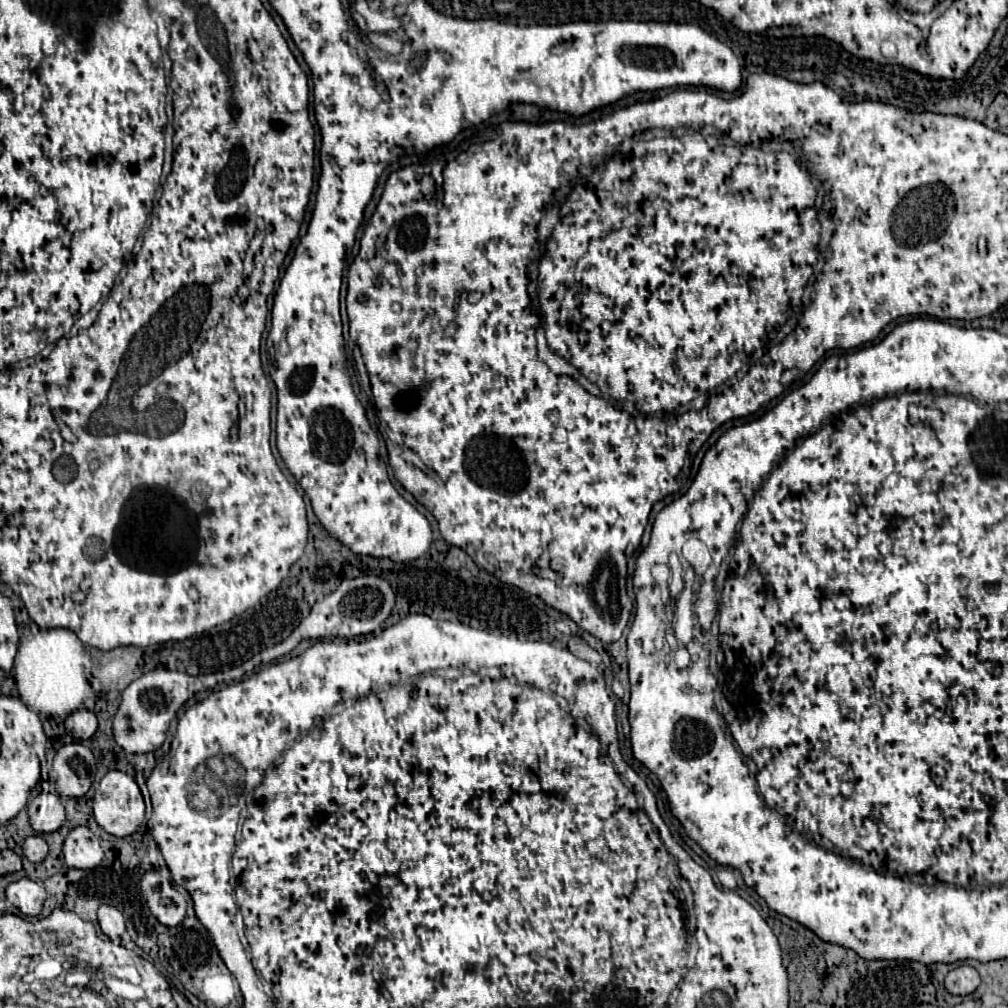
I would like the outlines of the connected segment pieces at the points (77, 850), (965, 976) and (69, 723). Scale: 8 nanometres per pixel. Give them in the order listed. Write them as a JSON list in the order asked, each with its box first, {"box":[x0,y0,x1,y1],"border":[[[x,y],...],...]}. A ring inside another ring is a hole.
[{"box":[63,827,103,869],"border":[[[75,827],[63,843],[63,855],[73,869],[93,869],[103,859],[101,839],[89,827]]]},{"box":[945,965,981,995],"border":[[[961,965],[949,971],[949,975],[945,977],[945,989],[951,995],[969,995],[979,987],[979,983],[981,983],[979,973],[969,965]]]},{"box":[65,709,97,739],"border":[[[79,709],[79,711],[71,713],[65,719],[65,731],[71,733],[75,739],[91,739],[93,733],[97,731],[95,713],[91,713],[87,709]]]}]

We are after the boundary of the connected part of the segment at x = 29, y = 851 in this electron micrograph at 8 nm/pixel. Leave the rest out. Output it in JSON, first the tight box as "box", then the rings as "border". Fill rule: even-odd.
{"box":[23,835,47,863],"border":[[[33,835],[33,837],[27,837],[25,843],[23,843],[23,855],[33,861],[33,863],[39,863],[47,857],[47,843],[39,837],[39,835]]]}

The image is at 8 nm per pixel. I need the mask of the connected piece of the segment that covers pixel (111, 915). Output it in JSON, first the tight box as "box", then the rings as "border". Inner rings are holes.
{"box":[99,905,125,939],"border":[[[101,905],[99,907],[99,925],[101,931],[109,937],[109,939],[117,939],[125,933],[125,919],[121,915],[121,911],[117,911],[111,905]]]}

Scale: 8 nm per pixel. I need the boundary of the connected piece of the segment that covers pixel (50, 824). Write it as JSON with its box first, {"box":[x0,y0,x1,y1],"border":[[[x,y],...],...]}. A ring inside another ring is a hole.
{"box":[29,793,65,833],"border":[[[41,793],[29,803],[29,821],[37,833],[53,833],[65,823],[65,807],[57,793]]]}

